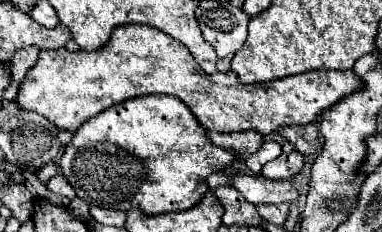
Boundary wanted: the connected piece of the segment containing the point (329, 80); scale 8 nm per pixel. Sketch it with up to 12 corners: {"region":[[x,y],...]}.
{"region":[[148,25],[96,51],[40,51],[16,105],[76,131],[174,95],[204,129],[312,123],[354,71],[240,85]]}

